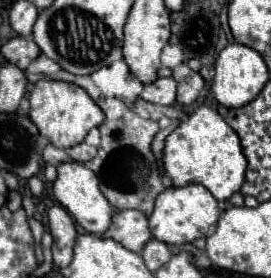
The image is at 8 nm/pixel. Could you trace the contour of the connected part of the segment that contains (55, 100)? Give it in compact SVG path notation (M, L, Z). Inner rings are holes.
M38 80L28 100L30 100L30 120L38 126L40 134L46 140L50 140L56 148L72 148L80 144L86 138L86 134L92 128L100 126L104 120L104 112L98 108L98 104L86 92L82 92L82 88L70 82Z

